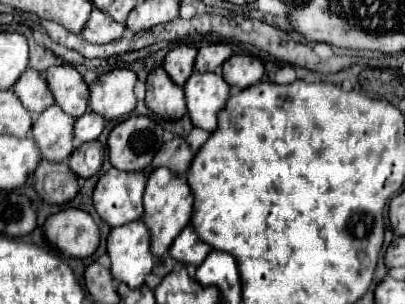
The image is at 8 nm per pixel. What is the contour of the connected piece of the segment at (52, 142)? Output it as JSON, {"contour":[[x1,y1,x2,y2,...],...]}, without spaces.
{"contour":[[58,105,42,111,32,127,32,135,48,161,68,161,74,143,74,117,66,115]]}

